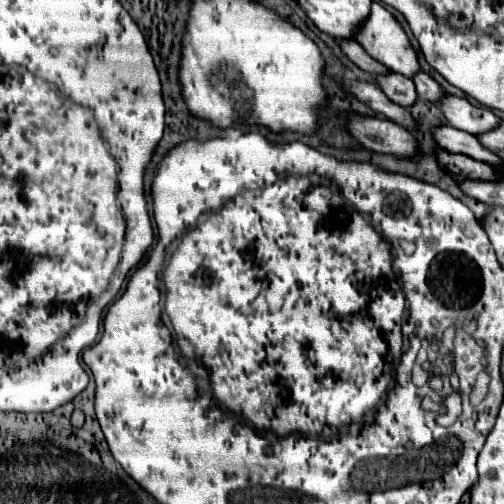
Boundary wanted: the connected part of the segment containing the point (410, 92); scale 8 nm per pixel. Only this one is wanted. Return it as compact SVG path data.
M391 72L387 76L379 76L375 82L381 86L381 90L387 94L389 100L393 100L395 104L399 104L403 108L413 106L415 100L417 100L415 84L409 78L401 76L401 74Z

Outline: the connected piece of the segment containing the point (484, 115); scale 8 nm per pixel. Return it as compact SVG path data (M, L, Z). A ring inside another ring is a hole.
M449 96L441 100L439 108L443 110L445 118L449 120L449 124L457 130L469 132L469 134L487 134L487 130L495 130L495 126L499 126L501 118L495 116L489 108L479 108L473 106L469 100L459 98L459 96Z

